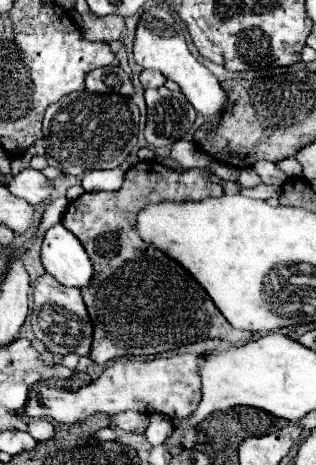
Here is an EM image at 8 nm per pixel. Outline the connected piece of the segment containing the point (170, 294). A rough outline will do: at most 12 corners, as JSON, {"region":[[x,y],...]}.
{"region":[[140,161],[62,225],[94,263],[90,359],[156,355],[234,329],[140,239],[152,203],[210,197],[206,169]]}

